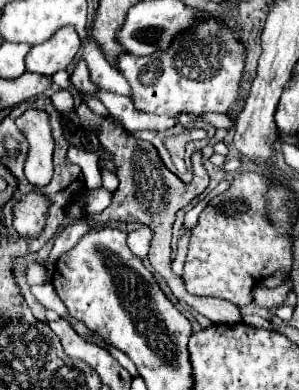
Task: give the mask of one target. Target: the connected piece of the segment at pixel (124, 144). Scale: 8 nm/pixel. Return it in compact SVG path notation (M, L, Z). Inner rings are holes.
M82 103L78 109L76 109L76 115L80 117L80 123L82 127L86 127L88 131L96 133L96 137L100 139L100 143L112 153L112 161L116 163L118 167L118 179L120 179L120 187L118 191L114 191L114 201L108 209L104 209L100 215L92 215L92 219L96 223L110 223L110 221L140 221L144 225L148 225L152 231L154 231L154 239L152 239L152 247L150 247L150 263L152 263L152 273L154 275L162 275L166 279L166 283L170 287L172 293L178 297L180 301L186 301L192 309L196 309L198 313L202 313L204 317L208 317L212 323L216 325L232 325L232 323L238 323L242 317L240 317L240 309L234 307L232 303L228 301L222 301L222 299L216 299L216 297L199 297L188 293L184 289L184 281L180 275L176 275L172 269L170 269L170 263L172 263L172 257L170 257L170 241L172 241L172 225L174 225L174 219L176 219L176 213L180 209L184 209L194 197L198 197L200 193L206 191L208 187L208 173L204 169L200 169L198 173L198 181L192 181L192 183L182 183L174 173L170 173L160 157L158 157L158 151L154 149L154 145L146 143L146 141L140 141L140 139L134 139L130 137L124 127L120 125L118 119L114 117L100 117L96 115L86 103Z

